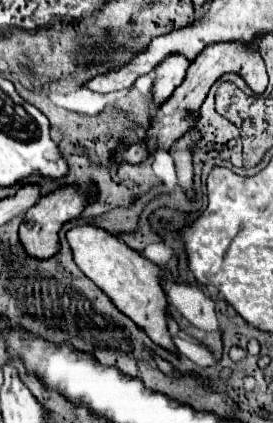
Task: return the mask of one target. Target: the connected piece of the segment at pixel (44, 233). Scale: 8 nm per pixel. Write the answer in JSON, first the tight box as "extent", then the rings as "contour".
{"extent":[18,186,94,260],"contour":[[[60,186],[52,194],[40,198],[32,208],[28,208],[28,212],[24,214],[24,220],[20,224],[20,232],[18,232],[18,238],[20,238],[26,254],[30,258],[36,258],[36,260],[48,260],[48,258],[56,256],[60,252],[60,236],[58,236],[60,228],[66,222],[78,218],[82,208],[88,204],[90,198],[94,198],[94,196],[80,194],[72,186]]]}

